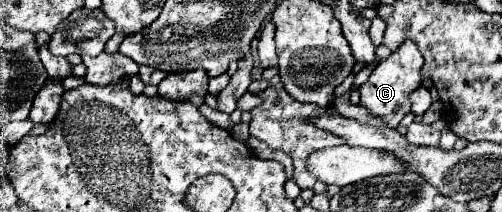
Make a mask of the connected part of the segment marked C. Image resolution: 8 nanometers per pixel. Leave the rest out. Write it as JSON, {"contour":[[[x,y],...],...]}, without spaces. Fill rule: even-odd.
{"contour":[[[405,42],[399,50],[395,50],[389,58],[381,60],[379,66],[373,70],[369,80],[359,88],[361,96],[361,106],[371,112],[371,116],[381,118],[385,126],[397,128],[399,122],[403,120],[405,114],[411,112],[411,100],[409,94],[417,88],[421,88],[421,66],[423,66],[423,56],[417,48],[415,42]]]}

